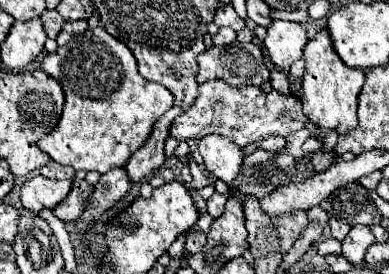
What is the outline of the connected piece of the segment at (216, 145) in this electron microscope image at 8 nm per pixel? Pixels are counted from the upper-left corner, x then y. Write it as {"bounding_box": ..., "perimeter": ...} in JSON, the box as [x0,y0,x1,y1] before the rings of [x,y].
{"bounding_box":[198,136,244,189],"perimeter":[[[204,136],[198,142],[198,150],[204,158],[206,170],[212,172],[218,180],[226,182],[230,189],[234,189],[234,178],[244,164],[242,148],[224,136]]]}

